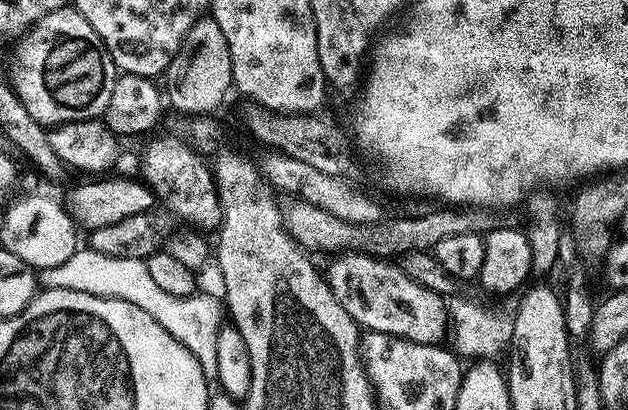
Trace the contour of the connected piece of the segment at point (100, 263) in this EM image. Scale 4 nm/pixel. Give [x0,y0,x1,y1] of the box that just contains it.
[41,247,220,379]

